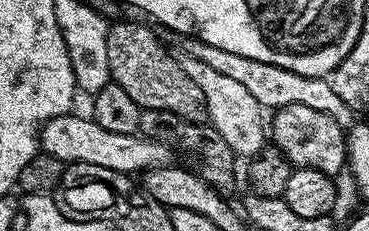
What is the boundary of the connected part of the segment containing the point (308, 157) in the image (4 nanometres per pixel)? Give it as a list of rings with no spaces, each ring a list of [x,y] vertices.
[[[289,104],[276,110],[269,119],[270,142],[291,162],[292,168],[308,167],[317,169],[321,173],[335,177],[338,171],[348,166],[347,161],[347,136],[345,129],[331,116],[327,116],[320,110],[311,109],[303,104]]]

